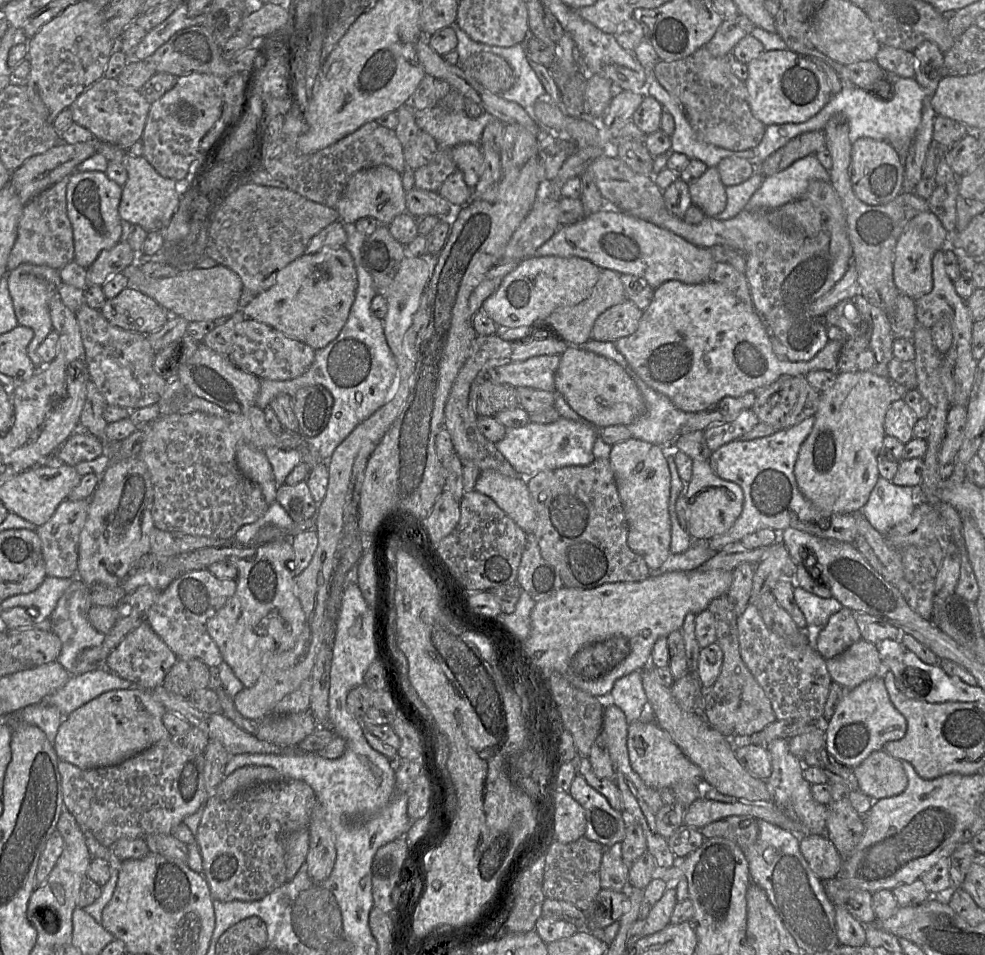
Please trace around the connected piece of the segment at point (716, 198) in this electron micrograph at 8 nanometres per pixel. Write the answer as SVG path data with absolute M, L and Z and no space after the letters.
M716 166L709 167L698 179L689 183L688 190L692 204L698 206L706 217L714 217L726 207L726 187Z

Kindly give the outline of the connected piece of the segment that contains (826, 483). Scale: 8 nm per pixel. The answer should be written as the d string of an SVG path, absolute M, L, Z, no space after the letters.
M870 371L837 373L835 383L820 393L812 431L800 447L794 468L802 494L816 507L839 514L860 511L880 477L877 460L886 436L884 422L888 408L896 400L896 389L887 377Z

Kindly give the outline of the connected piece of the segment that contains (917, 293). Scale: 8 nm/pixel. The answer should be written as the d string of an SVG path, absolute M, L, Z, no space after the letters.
M931 210L914 216L907 223L896 242L893 258L893 279L900 293L915 300L931 292L932 258L937 251L949 247L947 242L948 232Z

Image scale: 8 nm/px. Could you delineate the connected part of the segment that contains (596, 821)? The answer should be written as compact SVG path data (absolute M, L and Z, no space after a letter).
M576 774L568 793L584 809L586 831L584 836L605 848L618 847L624 839L628 818L614 809L607 799L592 788L580 774Z

